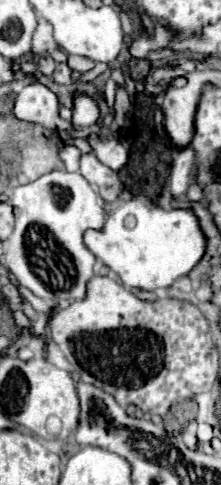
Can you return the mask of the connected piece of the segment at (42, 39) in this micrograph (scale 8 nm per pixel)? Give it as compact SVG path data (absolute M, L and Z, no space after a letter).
M38 18L38 28L34 32L34 42L32 42L32 52L40 54L44 50L52 52L54 48L58 48L58 44L52 38L52 24L48 24L44 18Z

